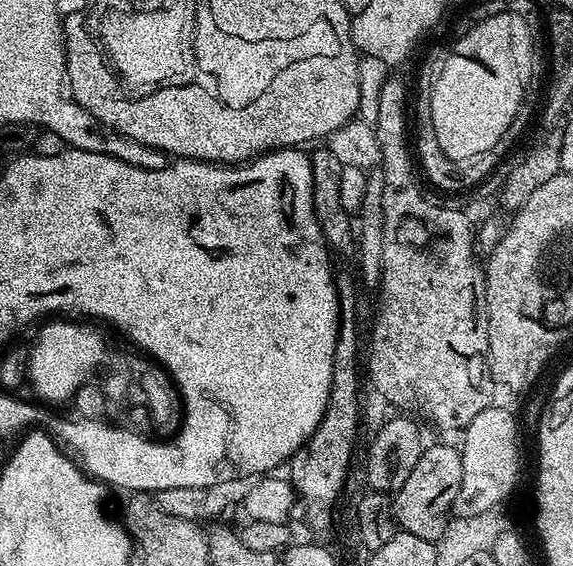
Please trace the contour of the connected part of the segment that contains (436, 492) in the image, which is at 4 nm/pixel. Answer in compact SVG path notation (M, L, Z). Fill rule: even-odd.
M431 446L424 449L421 460L405 484L394 491L395 521L398 529L404 534L421 536L421 540L438 543L447 533L447 523L452 517L457 492L461 492L461 456L456 447Z

